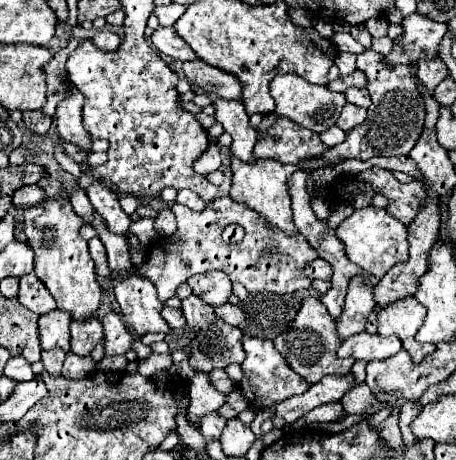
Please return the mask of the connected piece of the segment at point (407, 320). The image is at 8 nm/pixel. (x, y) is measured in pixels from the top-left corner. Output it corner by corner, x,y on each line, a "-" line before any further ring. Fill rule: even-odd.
404,297
378,309
378,333
398,335
404,349
412,355
414,363
418,363
436,349
434,343
418,343
414,337
424,317
426,309
422,309
422,305
414,297

